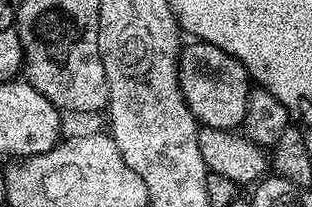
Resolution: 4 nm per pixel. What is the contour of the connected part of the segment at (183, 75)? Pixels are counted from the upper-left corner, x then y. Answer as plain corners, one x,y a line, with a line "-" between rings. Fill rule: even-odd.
201,40
195,41
193,44
195,46
187,45
183,49
178,60
178,79
182,85
182,95
188,108
202,126
237,131
243,125
245,116
249,112
249,98
252,91
250,74
244,68
244,64
228,52

